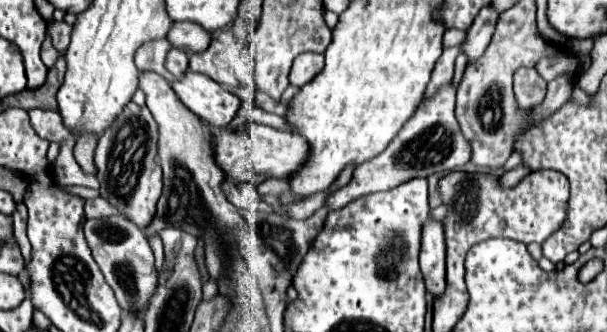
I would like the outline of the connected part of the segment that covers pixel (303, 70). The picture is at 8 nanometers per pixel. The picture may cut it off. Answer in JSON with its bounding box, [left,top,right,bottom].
[290,53,324,89]

